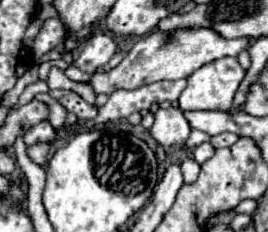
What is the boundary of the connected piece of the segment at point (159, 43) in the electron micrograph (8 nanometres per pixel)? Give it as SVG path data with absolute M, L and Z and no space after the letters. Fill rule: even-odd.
M176 29L176 31L152 31L134 43L128 55L110 71L94 73L88 85L96 95L112 95L118 89L136 89L148 83L164 81L164 79L182 79L190 77L202 65L208 65L220 57L232 55L236 57L242 49L250 47L250 39L224 39L212 29Z

